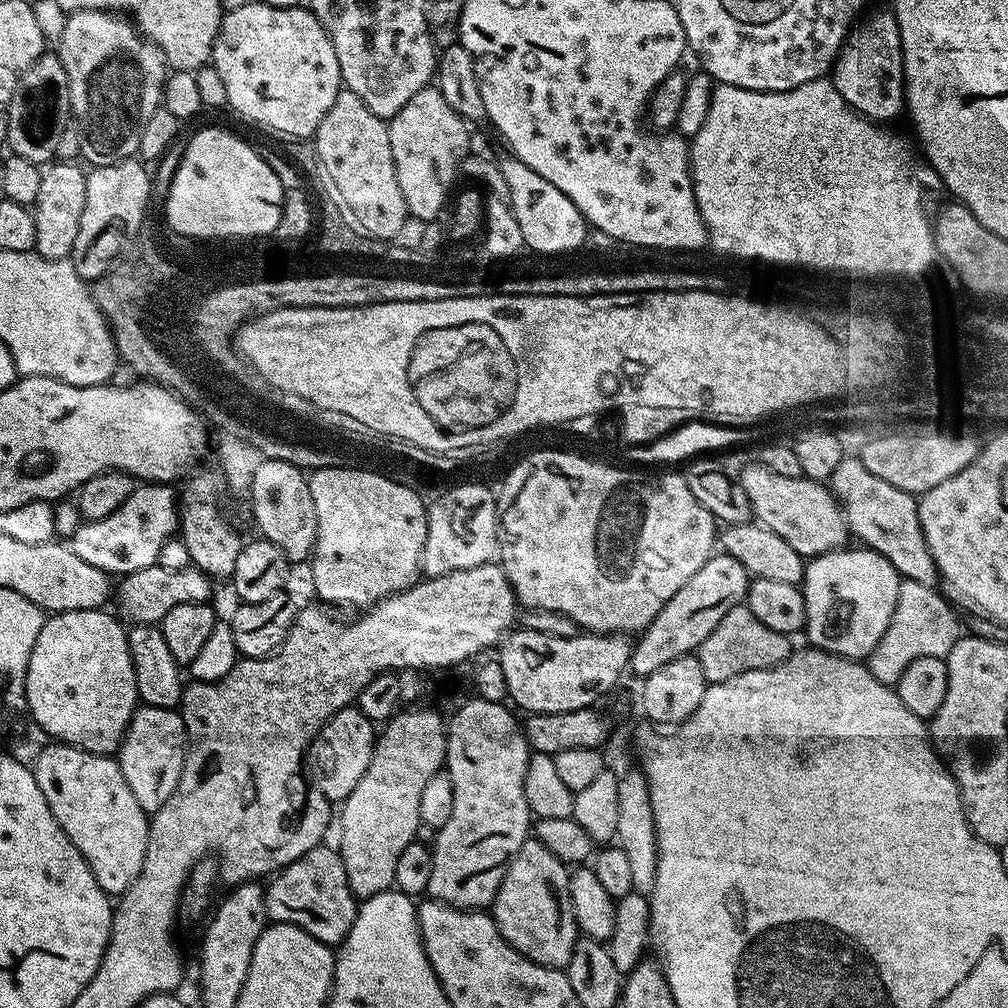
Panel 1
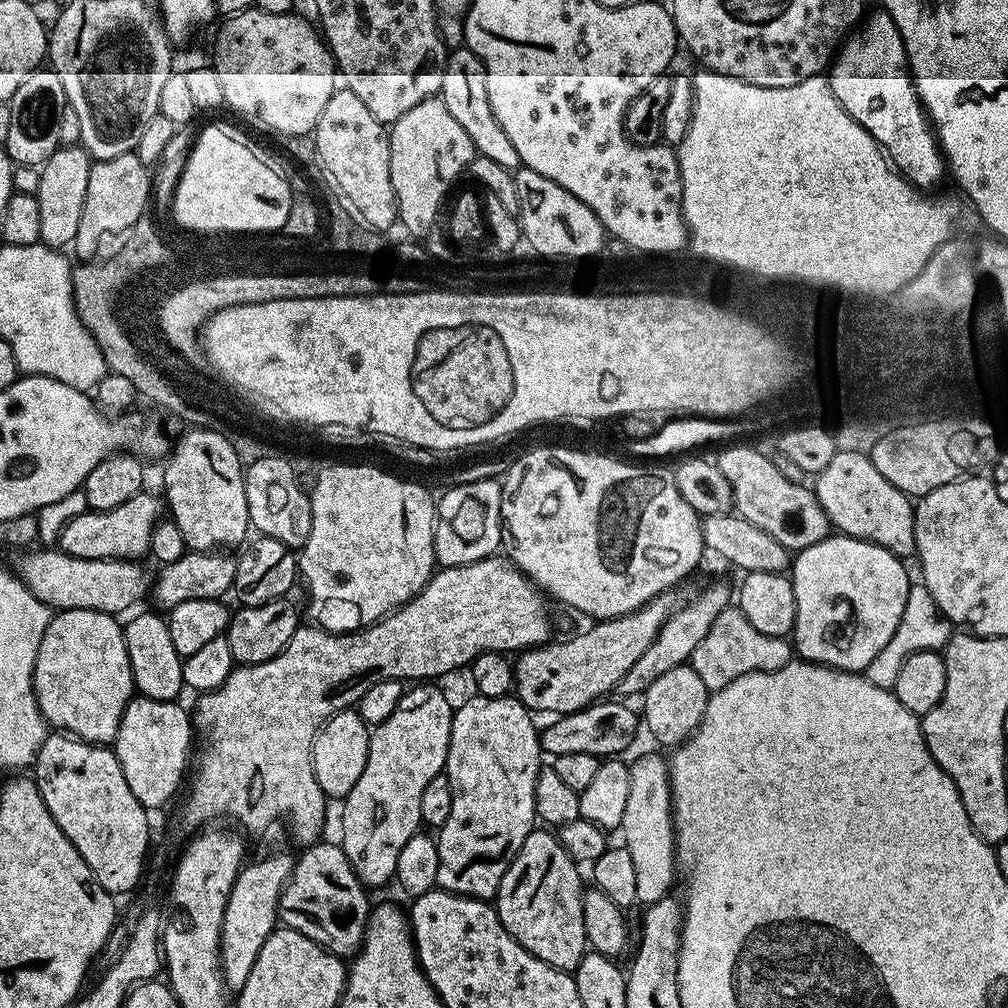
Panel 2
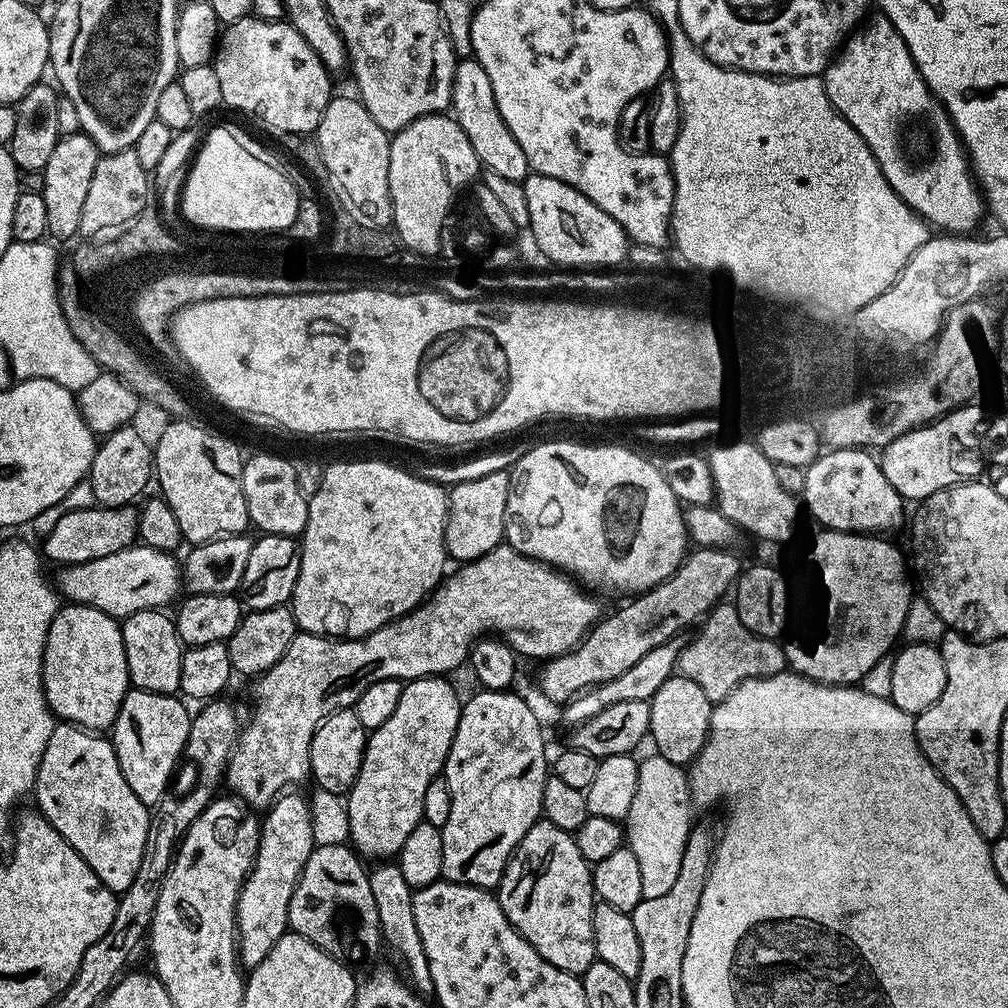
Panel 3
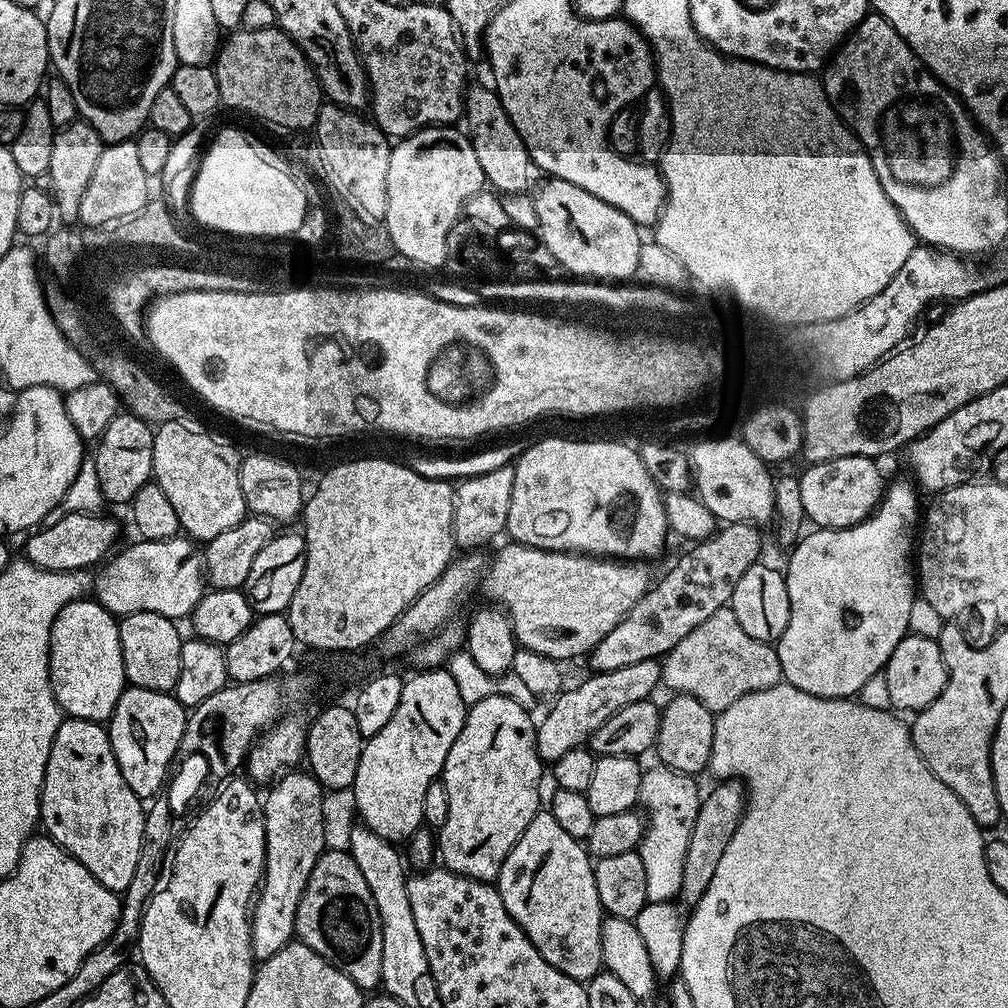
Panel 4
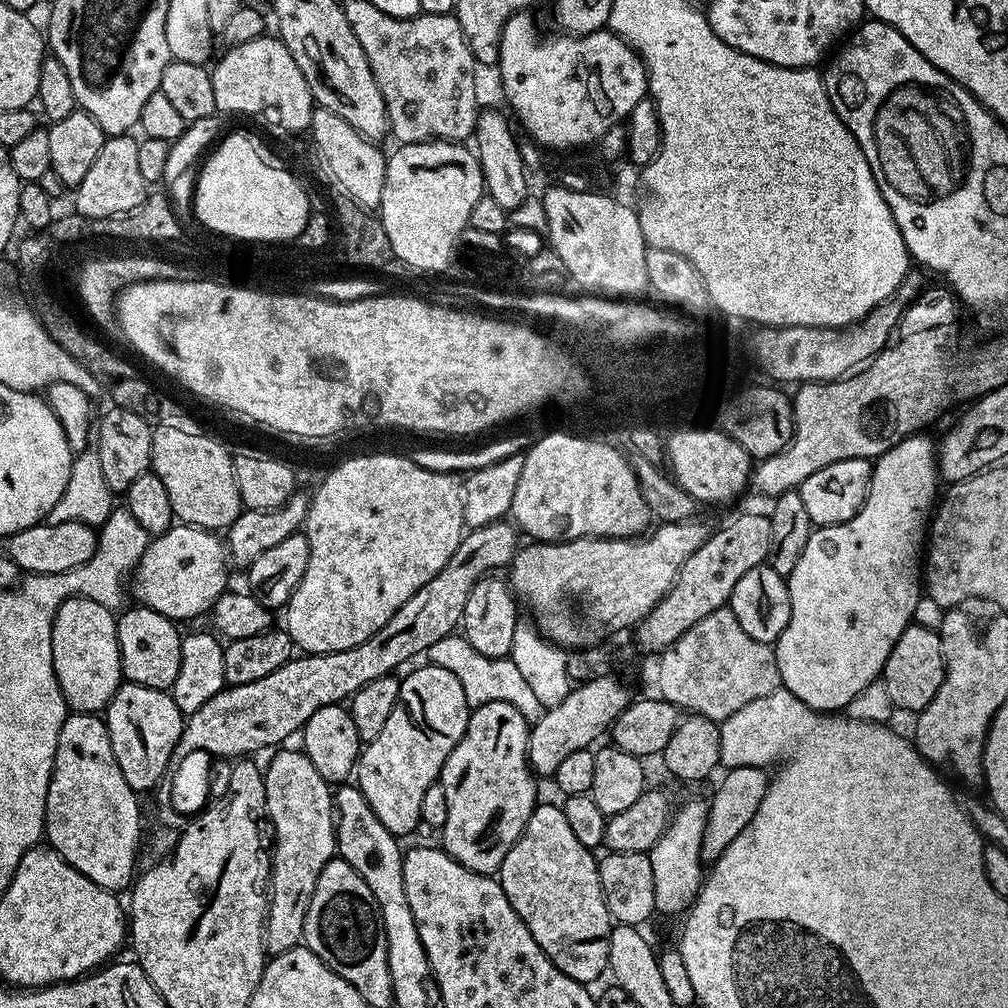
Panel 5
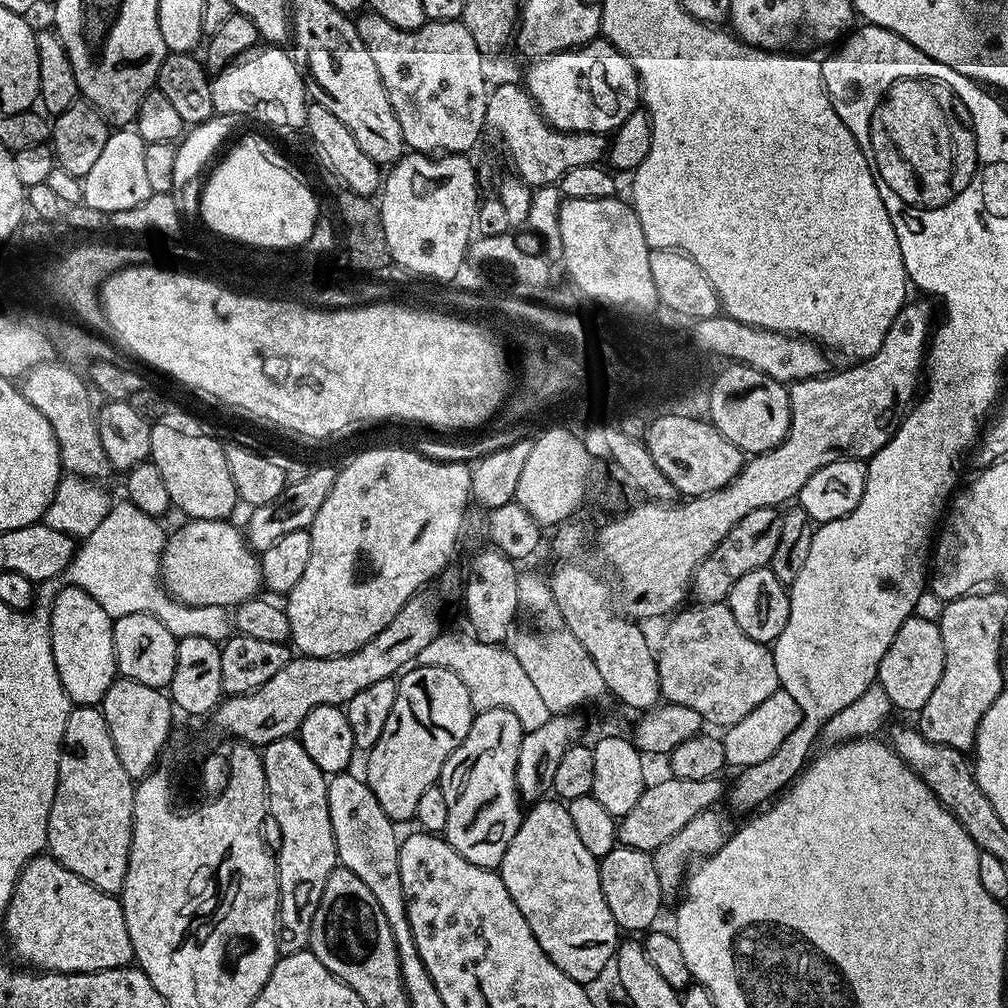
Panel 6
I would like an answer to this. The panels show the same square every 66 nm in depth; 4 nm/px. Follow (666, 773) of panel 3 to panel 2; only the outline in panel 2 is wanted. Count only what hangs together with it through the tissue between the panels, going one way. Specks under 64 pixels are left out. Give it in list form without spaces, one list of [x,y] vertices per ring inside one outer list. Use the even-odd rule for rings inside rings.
[[[648,752],[636,761],[628,764],[630,774],[630,790],[626,801],[626,810],[622,813],[622,822],[618,829],[619,835],[624,835],[622,846],[630,854],[630,863],[634,866],[634,894],[636,904],[647,906],[658,902],[669,895],[672,884],[672,874],[678,861],[676,859],[676,829],[672,827],[672,783],[668,781],[668,760],[656,752]]]

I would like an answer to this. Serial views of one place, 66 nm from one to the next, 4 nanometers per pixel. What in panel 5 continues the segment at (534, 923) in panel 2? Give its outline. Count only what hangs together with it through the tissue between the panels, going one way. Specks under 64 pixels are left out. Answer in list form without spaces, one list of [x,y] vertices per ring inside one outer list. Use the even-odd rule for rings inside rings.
[[[537,803],[526,822],[524,832],[506,854],[498,879],[506,898],[510,898],[510,906],[514,906],[518,918],[526,922],[526,930],[534,934],[534,942],[538,942],[546,958],[554,962],[554,966],[558,966],[562,974],[574,978],[582,985],[592,986],[600,975],[608,972],[610,934],[614,921],[608,913],[606,898],[602,894],[598,860],[593,849],[582,846],[582,842],[574,838],[570,825],[566,823],[564,809],[559,803]]]

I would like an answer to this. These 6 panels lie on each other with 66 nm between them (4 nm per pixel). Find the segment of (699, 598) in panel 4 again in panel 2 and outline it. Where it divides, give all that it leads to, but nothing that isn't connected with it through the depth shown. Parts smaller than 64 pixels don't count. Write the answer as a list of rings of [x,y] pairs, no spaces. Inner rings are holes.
[[[669,590],[658,594],[646,606],[634,610],[625,616],[619,616],[613,620],[601,620],[593,623],[593,628],[588,628],[585,632],[580,632],[577,636],[572,636],[569,640],[560,640],[542,644],[534,648],[521,651],[515,657],[514,667],[516,670],[515,695],[533,713],[552,712],[551,714],[563,714],[565,712],[576,712],[579,708],[586,708],[589,704],[607,697],[608,692],[615,689],[626,678],[626,670],[646,654],[646,649],[650,647],[650,642],[658,638],[658,630],[680,609],[682,597],[679,591]]]

